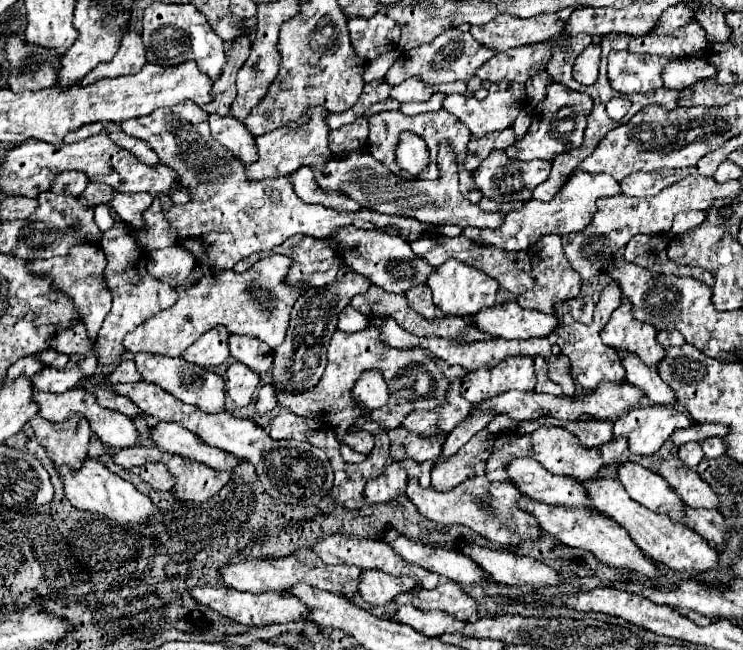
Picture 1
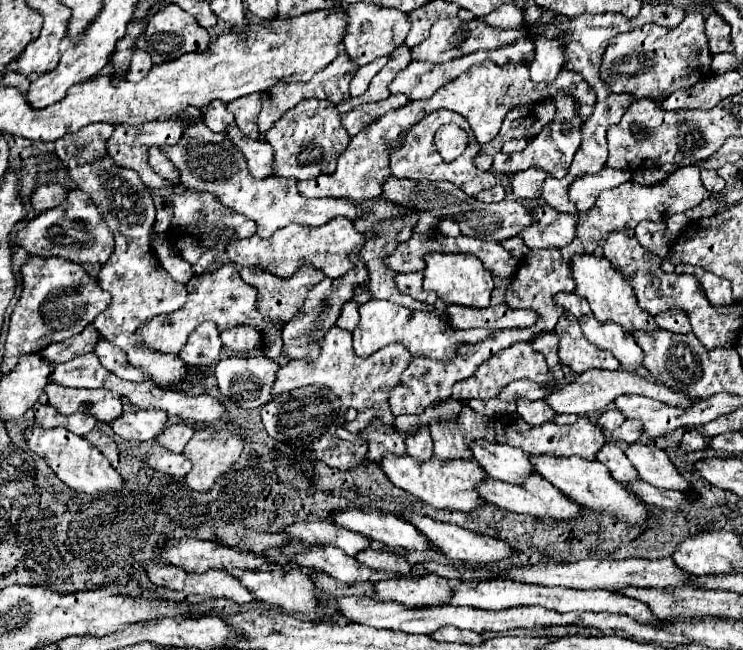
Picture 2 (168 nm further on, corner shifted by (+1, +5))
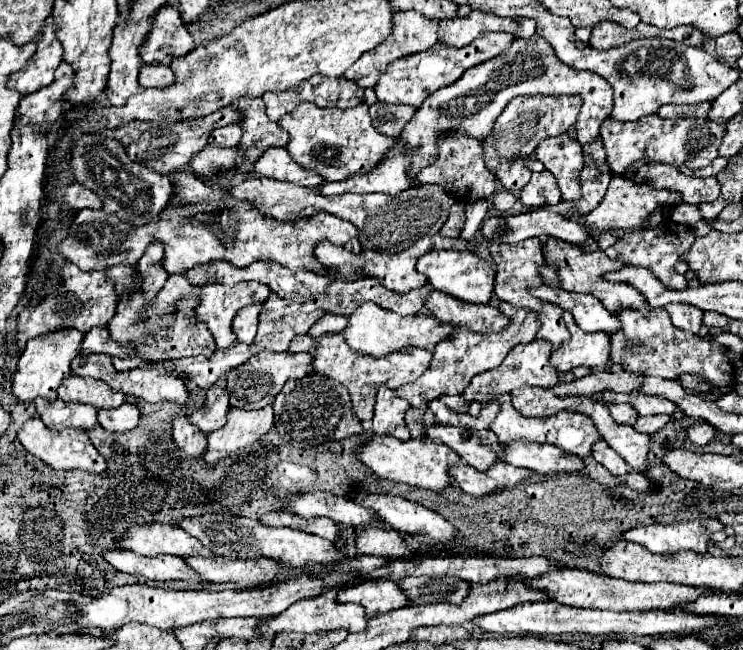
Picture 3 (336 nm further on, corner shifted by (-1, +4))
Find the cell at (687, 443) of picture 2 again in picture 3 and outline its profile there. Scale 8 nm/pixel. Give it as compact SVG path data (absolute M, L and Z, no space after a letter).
M696 421L688 427L688 437L694 445L706 445L714 437L714 427L704 421Z

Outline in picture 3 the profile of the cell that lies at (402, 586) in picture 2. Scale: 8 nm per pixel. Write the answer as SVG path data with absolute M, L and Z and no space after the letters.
M376 579L376 581L364 581L360 585L344 587L338 591L336 597L340 603L358 603L366 609L368 617L384 615L392 609L410 605L408 595L400 591L400 585L390 579Z

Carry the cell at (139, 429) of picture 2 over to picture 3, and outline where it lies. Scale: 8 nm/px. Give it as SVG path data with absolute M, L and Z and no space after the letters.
M124 403L116 409L100 409L98 411L98 423L106 431L132 431L140 425L140 411L136 405Z

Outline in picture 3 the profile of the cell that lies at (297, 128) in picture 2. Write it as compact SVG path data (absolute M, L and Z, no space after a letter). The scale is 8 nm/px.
M300 103L278 123L290 135L286 151L292 155L292 159L306 169L324 175L326 181L340 181L354 173L370 171L394 145L394 137L382 135L374 129L366 103L352 109L322 109L312 103Z

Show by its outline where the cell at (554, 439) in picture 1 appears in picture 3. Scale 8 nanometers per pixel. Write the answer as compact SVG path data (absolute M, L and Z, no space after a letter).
M504 403L500 407L498 417L494 419L494 423L490 425L490 429L498 435L500 443L504 445L512 445L518 441L530 441L530 443L552 443L568 453L580 455L580 457L588 457L592 453L592 445L602 439L596 425L592 423L592 419L588 419L586 415L580 413L568 413L562 411L560 415L552 415L552 417L542 417L542 419L530 419L520 415L520 411L516 411L510 403Z

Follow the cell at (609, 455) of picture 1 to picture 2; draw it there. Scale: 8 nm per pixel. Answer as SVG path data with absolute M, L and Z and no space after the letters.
M626 420L620 428L614 430L614 440L616 440L616 442L634 444L636 440L640 440L642 432L644 432L642 422L638 422L638 420Z

